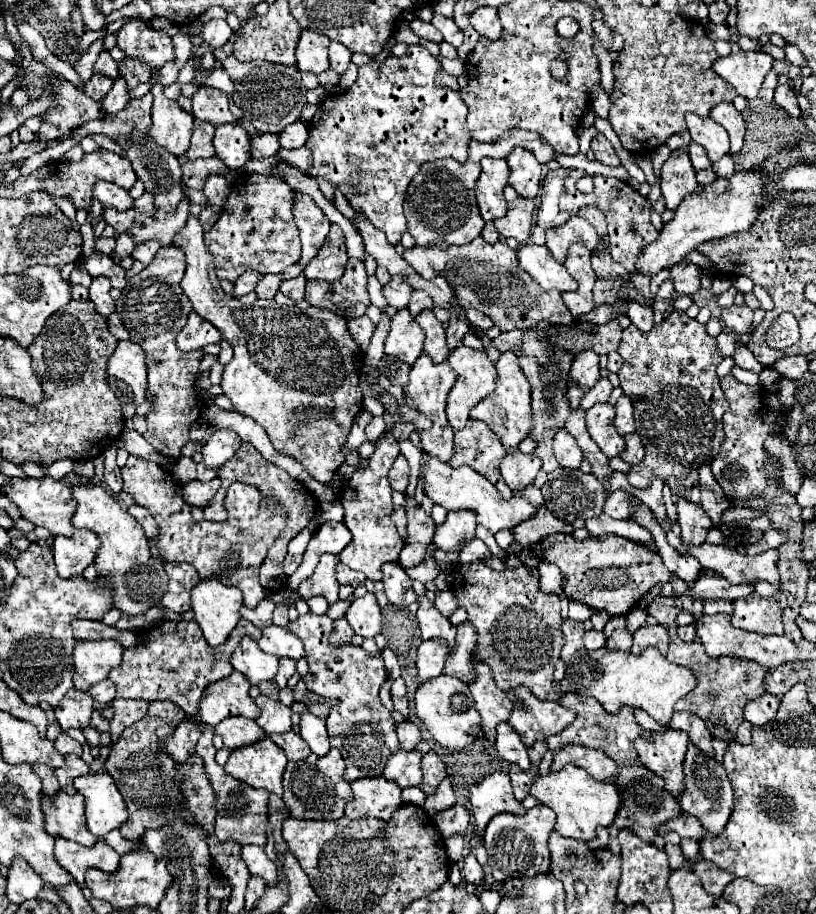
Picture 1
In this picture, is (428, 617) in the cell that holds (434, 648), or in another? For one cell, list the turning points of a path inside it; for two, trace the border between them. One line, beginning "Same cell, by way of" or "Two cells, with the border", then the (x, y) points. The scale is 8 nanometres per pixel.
Two cells, with the border (422, 640), (443, 638), (446, 641), (446, 644), (449, 644), (450, 648)

